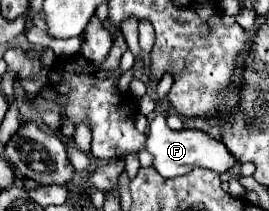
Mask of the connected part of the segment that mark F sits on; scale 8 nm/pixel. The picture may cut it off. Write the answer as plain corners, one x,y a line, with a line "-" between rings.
162,111
160,115
156,115
154,121
150,123
150,133
146,137
146,149
154,155
154,167
156,167
156,171
160,175
164,175
164,177
180,177
180,175
186,175
188,171
192,171
196,167
210,169
210,171
222,175
222,173
226,173
228,169
232,169
238,163
222,141
210,137
208,133
204,133
200,129
172,131
166,125
166,117
168,117
168,111

